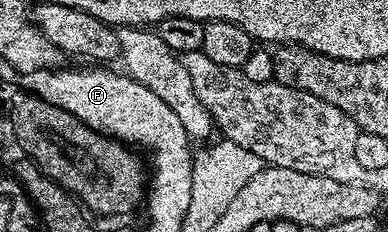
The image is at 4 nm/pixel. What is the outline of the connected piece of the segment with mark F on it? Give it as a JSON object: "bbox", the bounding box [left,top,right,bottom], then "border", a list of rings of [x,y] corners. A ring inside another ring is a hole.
{"bbox":[16,68,192,166],"border":[[[90,68],[94,70],[37,70],[27,74],[18,74],[16,83],[19,88],[70,112],[81,118],[82,122],[103,132],[110,138],[129,144],[131,147],[143,146],[146,152],[158,154],[158,162],[182,162],[186,166],[186,149],[192,142],[182,142],[184,124],[152,88],[136,85],[133,78],[125,73],[113,74],[110,68]],[[130,89],[134,89],[134,98]]]}

